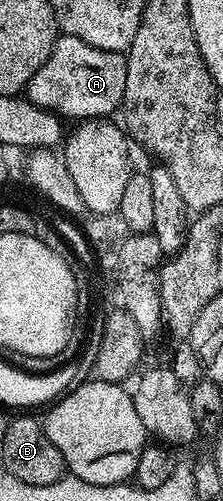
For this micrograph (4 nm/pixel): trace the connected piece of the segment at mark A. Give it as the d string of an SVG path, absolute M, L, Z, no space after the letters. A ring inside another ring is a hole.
M60 35L55 39L49 59L45 59L45 63L37 67L37 75L29 79L25 97L63 119L107 119L114 109L116 112L122 106L126 70L127 59L123 53L104 51L76 37Z

